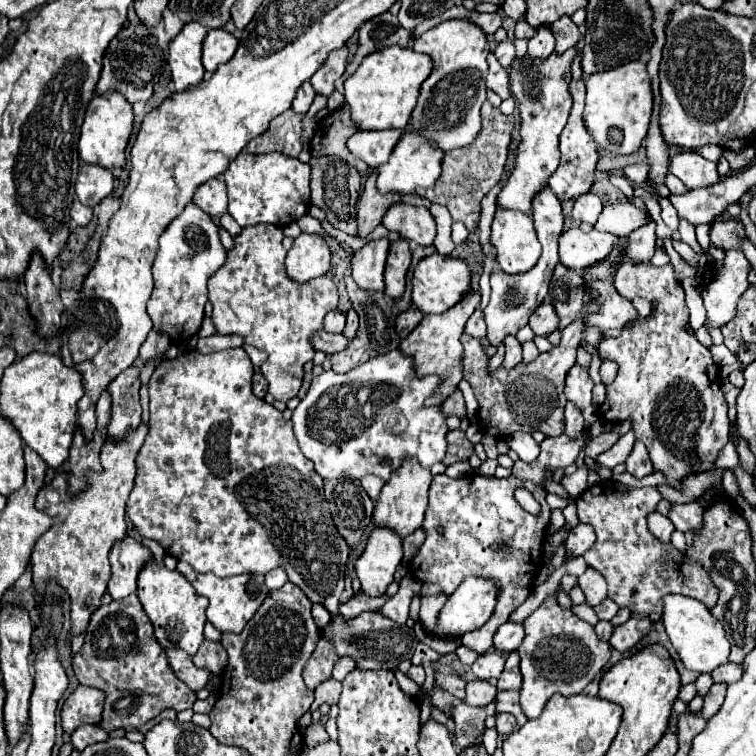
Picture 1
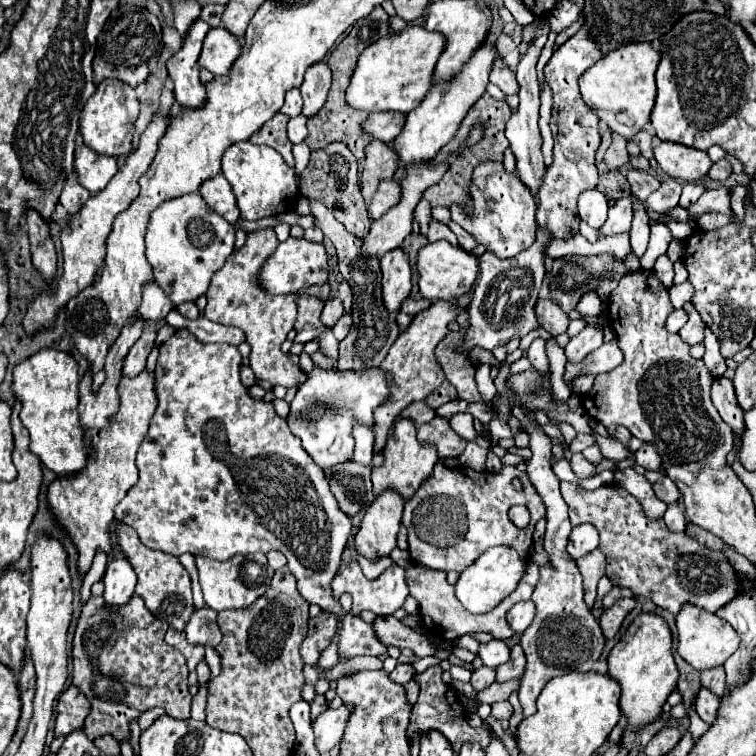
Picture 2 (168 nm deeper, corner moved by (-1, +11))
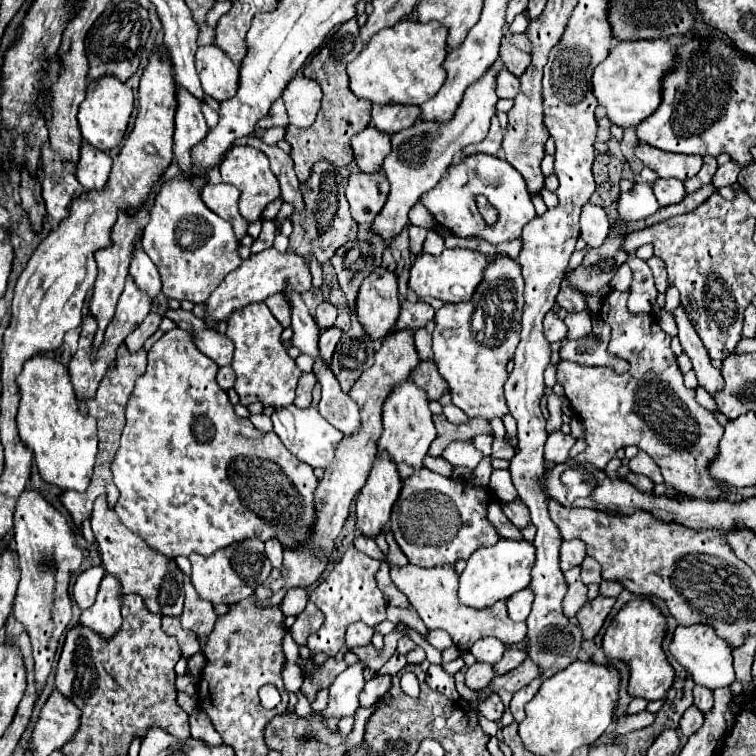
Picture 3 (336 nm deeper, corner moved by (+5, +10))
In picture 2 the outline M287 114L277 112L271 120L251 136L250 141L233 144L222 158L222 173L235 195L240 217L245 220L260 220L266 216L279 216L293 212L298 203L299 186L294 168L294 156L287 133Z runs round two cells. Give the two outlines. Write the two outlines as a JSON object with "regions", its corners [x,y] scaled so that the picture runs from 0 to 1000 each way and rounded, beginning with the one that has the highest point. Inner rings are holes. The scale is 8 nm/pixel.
{"regions":[[[[366,148],[358,159],[348,164],[343,173],[337,175],[336,180],[332,180],[331,188],[337,192],[353,192],[366,197],[380,217],[389,218],[389,206],[385,202],[385,194],[389,189],[382,185],[380,176],[384,159],[385,156],[380,155],[380,151]]],[[[331,187],[308,190],[299,198],[294,209],[294,229],[303,241],[311,258],[317,279],[317,287],[324,291],[344,291],[352,286],[369,286],[388,280],[394,269],[396,246],[393,245],[393,228],[388,218],[380,217],[366,197],[353,192],[337,192]]]]}

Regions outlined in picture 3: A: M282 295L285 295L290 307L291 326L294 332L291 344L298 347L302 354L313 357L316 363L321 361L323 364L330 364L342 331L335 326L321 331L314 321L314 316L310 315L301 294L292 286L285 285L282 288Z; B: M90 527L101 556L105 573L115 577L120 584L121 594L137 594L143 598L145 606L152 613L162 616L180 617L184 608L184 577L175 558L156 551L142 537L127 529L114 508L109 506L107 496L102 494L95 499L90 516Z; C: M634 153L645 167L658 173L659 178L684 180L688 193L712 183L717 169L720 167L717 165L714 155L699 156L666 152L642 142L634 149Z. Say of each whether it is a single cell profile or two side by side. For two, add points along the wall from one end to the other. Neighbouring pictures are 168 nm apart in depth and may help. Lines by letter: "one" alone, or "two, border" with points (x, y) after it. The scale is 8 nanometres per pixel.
A: two, border (321, 331), (317, 338), (319, 360)
B: one
C: two, border (702, 156), (700, 169), (694, 176), (684, 180)

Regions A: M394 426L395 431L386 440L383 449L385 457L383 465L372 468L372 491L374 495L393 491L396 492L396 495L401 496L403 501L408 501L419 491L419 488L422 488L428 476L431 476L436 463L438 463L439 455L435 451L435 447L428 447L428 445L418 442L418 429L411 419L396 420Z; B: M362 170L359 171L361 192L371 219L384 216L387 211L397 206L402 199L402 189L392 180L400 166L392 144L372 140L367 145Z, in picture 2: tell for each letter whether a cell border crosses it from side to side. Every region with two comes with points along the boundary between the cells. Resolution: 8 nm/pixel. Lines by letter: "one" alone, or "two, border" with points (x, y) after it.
A: one
B: two, border (391, 179), (383, 180), (378, 185), (367, 204)

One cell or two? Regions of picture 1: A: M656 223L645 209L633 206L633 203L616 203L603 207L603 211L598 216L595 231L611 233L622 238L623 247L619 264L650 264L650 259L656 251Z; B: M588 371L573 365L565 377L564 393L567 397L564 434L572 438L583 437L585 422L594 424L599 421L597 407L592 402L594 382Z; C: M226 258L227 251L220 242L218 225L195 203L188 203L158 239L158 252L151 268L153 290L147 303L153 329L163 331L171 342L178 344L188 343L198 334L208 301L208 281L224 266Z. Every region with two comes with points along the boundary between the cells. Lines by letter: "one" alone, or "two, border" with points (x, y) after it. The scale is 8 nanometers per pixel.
A: two, border (651, 219), (632, 230), (622, 239)
B: two, border (567, 400), (569, 399), (578, 408), (585, 421)
C: one

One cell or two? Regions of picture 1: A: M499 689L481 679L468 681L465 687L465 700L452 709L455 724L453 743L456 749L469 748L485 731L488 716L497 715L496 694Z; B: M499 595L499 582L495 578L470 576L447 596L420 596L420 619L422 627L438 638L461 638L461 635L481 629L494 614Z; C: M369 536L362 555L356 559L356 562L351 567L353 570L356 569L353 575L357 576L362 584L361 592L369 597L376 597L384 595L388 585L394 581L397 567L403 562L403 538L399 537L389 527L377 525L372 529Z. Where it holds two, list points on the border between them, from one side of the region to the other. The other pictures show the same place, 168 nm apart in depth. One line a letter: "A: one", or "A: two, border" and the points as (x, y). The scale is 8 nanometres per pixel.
A: two, border (464, 701), (474, 706), (481, 706), (492, 700), (494, 701)
B: two, border (447, 596), (436, 619), (436, 634)
C: one

